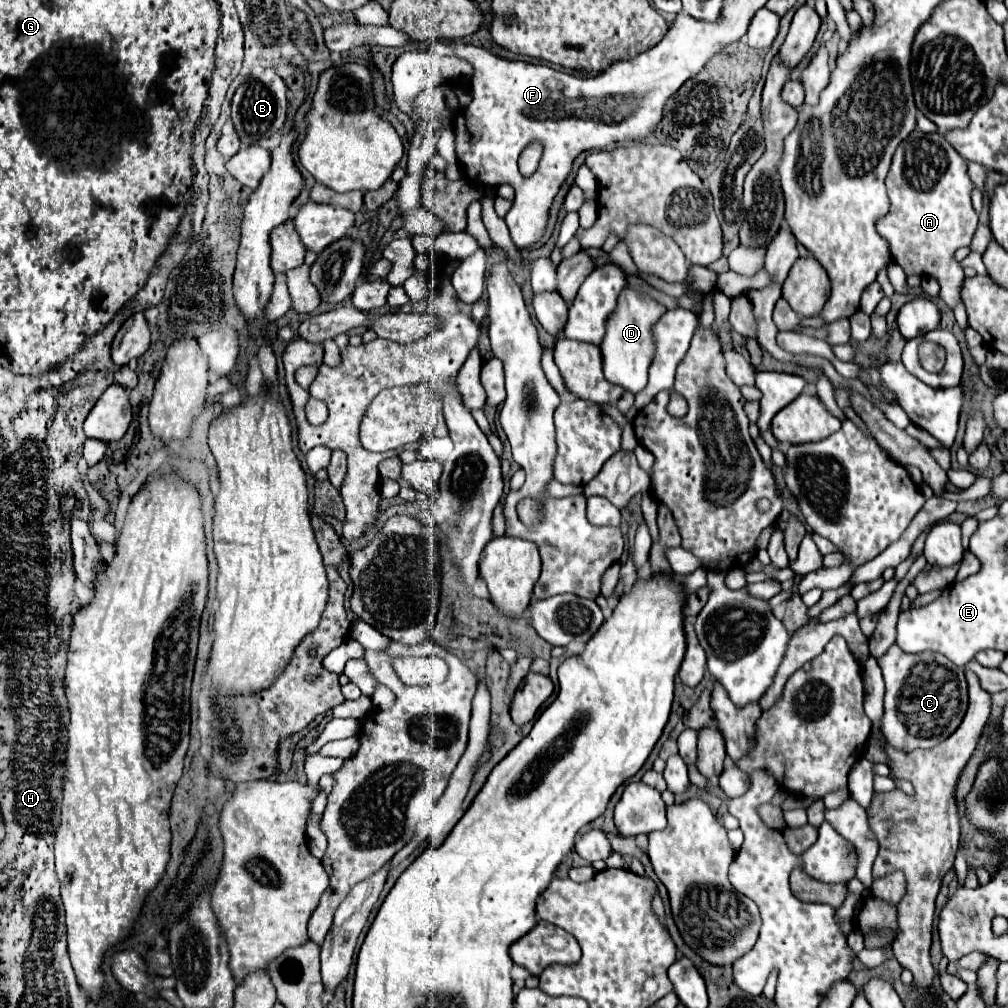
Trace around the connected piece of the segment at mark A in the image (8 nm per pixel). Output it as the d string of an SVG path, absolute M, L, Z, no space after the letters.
M914 129L896 149L892 167L886 177L886 189L890 197L890 211L878 221L878 231L892 247L892 259L904 269L906 275L932 275L940 281L940 298L948 307L962 301L961 290L965 275L962 267L954 261L958 247L968 247L978 225L978 215L972 209L970 193L972 181L968 177L968 163L952 149L952 145L940 133L922 133Z

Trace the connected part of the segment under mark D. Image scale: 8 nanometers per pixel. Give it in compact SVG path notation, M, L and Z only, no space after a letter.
M628 285L620 297L616 309L610 313L606 321L606 335L600 345L602 349L602 365L604 365L604 375L610 383L620 385L634 395L646 387L648 381L648 369L652 365L654 353L656 353L656 343L652 335L652 325L666 313L666 307L652 299L648 293L640 291L634 285Z

